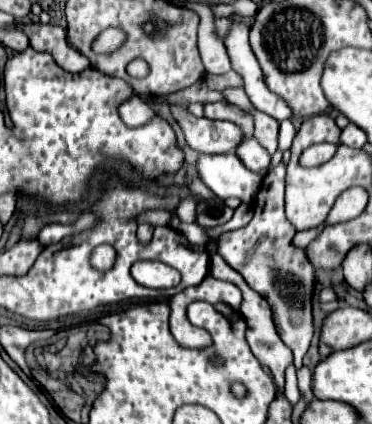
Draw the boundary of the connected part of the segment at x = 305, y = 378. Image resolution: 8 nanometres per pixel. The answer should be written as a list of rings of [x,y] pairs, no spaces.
[[[301,367],[299,371],[297,371],[297,377],[299,377],[299,391],[301,391],[301,395],[303,395],[303,399],[305,399],[305,403],[309,405],[311,401],[313,401],[313,391],[311,391],[311,381],[313,381],[313,373],[307,369],[307,367]]]

